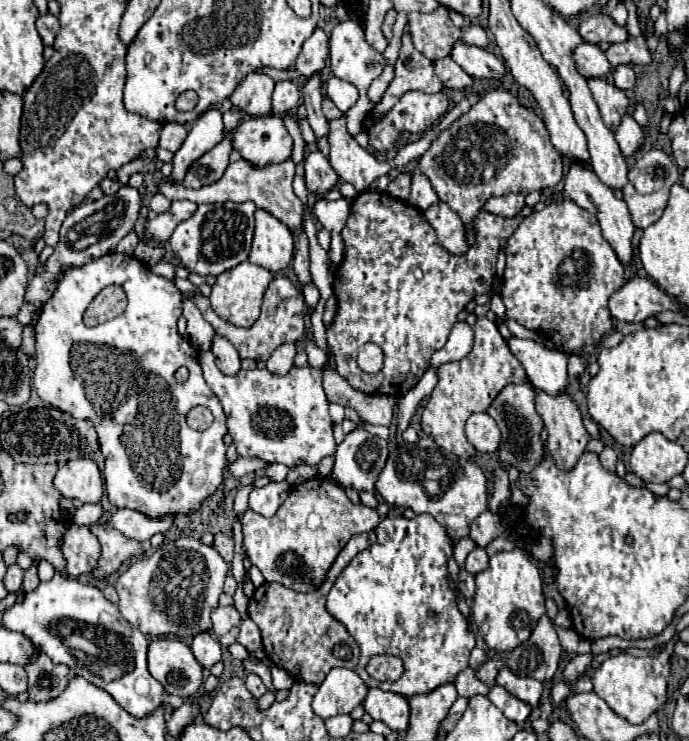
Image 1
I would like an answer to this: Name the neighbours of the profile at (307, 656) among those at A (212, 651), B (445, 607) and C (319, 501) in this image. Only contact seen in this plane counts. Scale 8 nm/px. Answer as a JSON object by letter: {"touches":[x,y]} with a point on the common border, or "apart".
{"A":"apart","B":{"touches":[336,617]},"C":{"touches":[324,576]}}

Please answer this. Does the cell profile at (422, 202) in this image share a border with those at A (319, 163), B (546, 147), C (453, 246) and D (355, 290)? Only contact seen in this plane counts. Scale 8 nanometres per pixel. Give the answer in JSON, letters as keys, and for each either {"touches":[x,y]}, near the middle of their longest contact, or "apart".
{"A":"apart","B":{"touches":[430,182]},"C":{"touches":[430,205]},"D":{"touches":[414,205]}}

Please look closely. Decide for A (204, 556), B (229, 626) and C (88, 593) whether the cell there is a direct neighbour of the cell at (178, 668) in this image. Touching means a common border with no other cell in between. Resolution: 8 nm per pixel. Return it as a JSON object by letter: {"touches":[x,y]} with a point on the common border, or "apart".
{"A":{"touches":[166,636]},"B":"apart","C":{"touches":[158,680]}}

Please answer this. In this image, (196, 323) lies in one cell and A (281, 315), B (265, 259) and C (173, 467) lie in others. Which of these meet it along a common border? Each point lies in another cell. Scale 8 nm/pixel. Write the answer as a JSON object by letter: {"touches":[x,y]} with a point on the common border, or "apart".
{"A":{"touches":[202,314]},"B":"apart","C":{"touches":[192,344]}}

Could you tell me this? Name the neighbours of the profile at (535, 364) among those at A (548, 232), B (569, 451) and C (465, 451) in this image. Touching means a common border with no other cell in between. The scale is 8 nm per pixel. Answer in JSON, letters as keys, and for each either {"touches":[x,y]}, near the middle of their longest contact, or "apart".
{"A":{"touches":[567,359]},"B":{"touches":[549,393]},"C":{"touches":[517,359]}}

